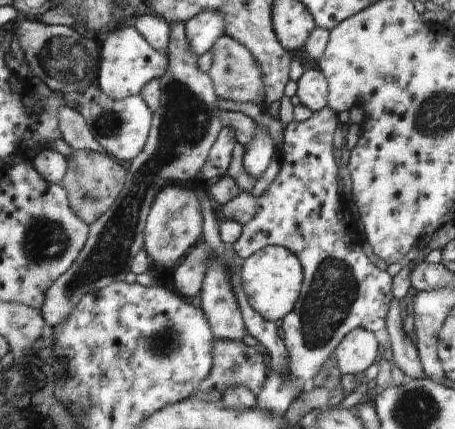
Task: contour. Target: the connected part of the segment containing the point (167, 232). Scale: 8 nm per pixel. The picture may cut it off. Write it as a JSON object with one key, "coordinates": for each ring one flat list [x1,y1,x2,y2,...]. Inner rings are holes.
{"coordinates":[[164,186,150,209,149,223,145,229,146,251,153,263,163,269,167,275,170,267,176,265,186,251,202,235,202,199,194,189,188,187]]}

